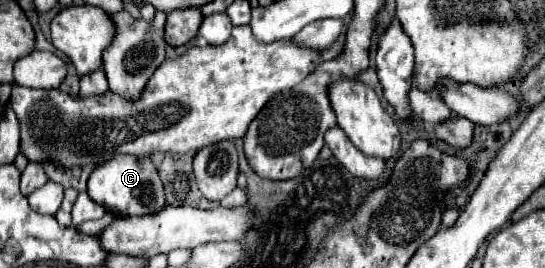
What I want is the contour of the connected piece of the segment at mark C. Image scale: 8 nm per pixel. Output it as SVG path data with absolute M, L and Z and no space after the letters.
M116 154L116 158L96 166L88 178L88 196L116 216L154 214L166 206L162 180L156 166L148 158L136 158L130 154Z

